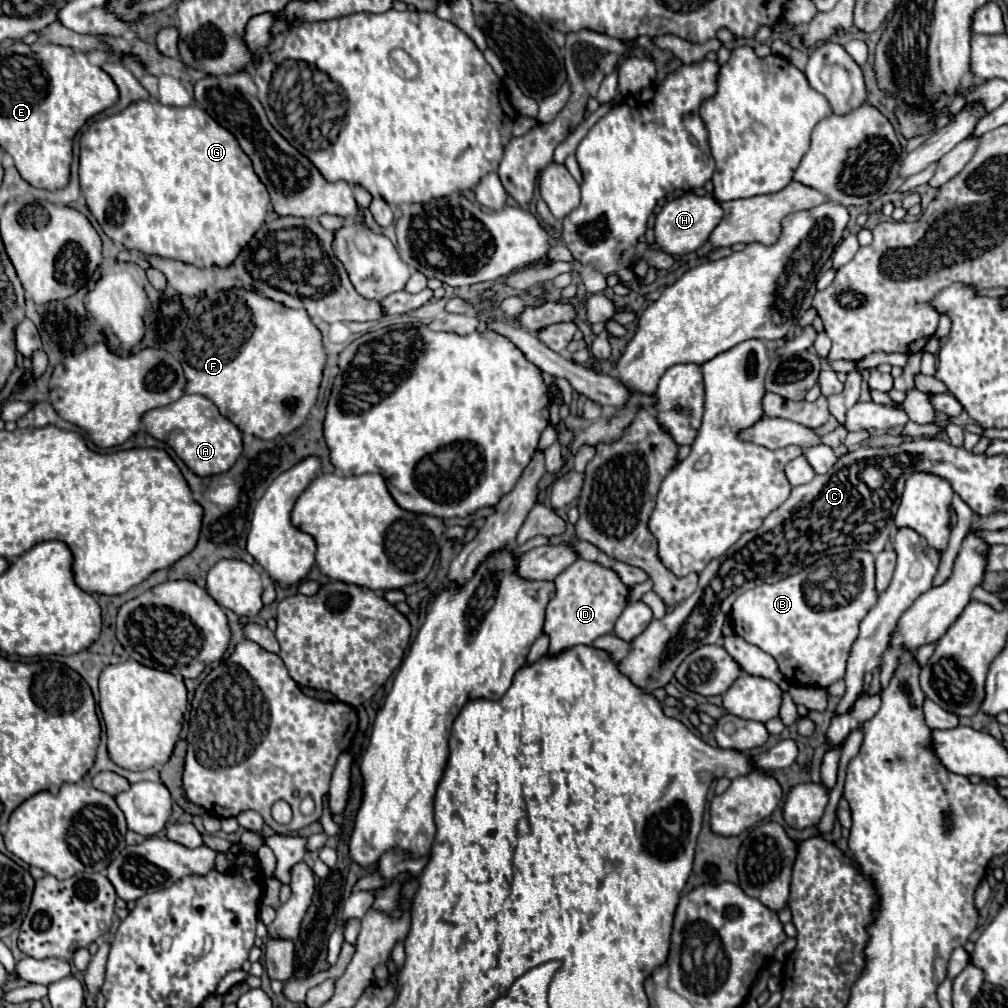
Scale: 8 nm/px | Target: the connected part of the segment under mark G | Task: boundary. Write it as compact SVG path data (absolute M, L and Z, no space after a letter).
M156 100L134 102L132 106L124 108L122 112L118 112L114 116L100 118L80 136L80 188L82 188L82 194L88 202L88 208L90 208L92 216L98 220L102 230L114 242L120 242L122 246L126 246L130 250L140 250L140 252L146 252L146 254L158 254L162 258L182 260L182 262L194 264L198 268L204 268L204 266L210 266L210 264L230 266L236 260L236 256L240 254L240 250L252 240L256 230L264 224L266 210L268 210L268 204L270 204L268 190L260 182L260 178L256 176L256 172L252 168L252 160L248 158L248 154L244 154L244 150L240 150L240 144L236 142L236 138L228 130L224 130L200 106L176 108L176 106L164 106Z

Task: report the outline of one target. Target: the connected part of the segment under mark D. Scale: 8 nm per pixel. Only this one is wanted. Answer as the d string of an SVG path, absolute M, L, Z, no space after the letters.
M578 558L556 578L554 596L554 628L544 628L550 636L550 654L572 648L576 644L592 644L598 636L612 632L616 618L628 606L628 586L620 576L598 562Z

